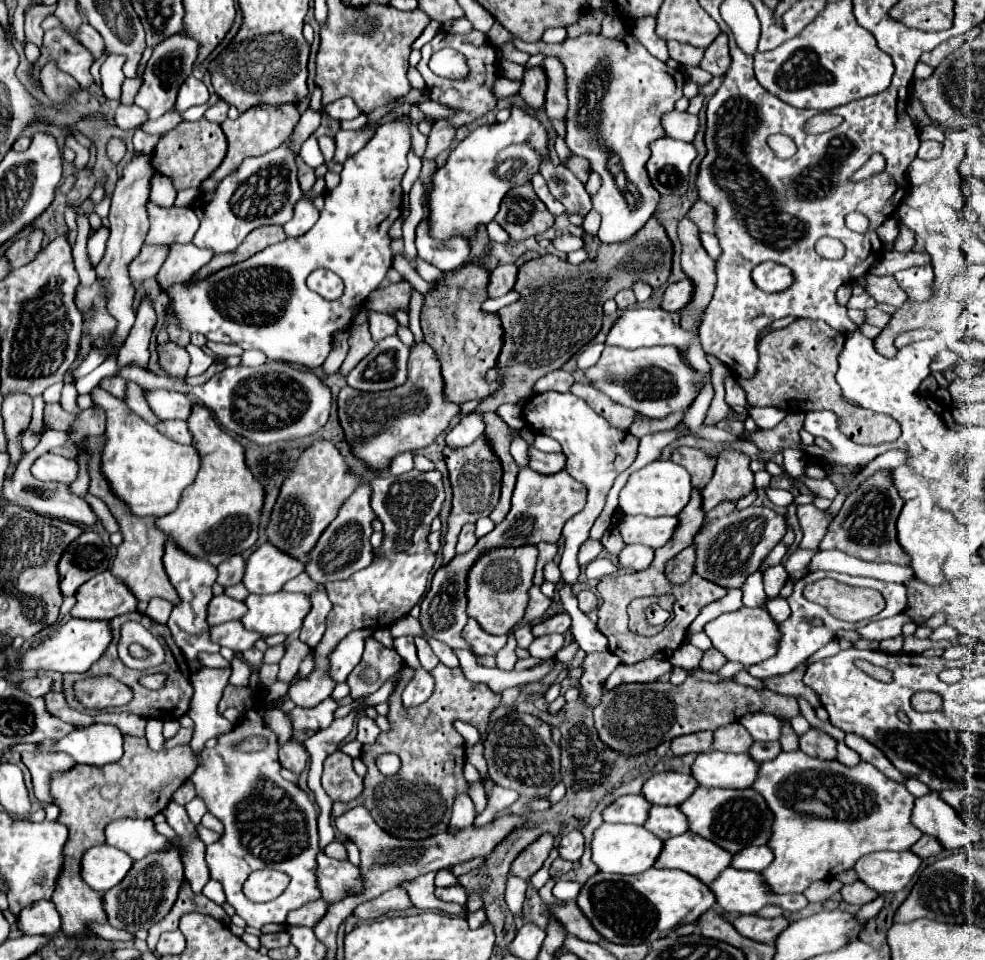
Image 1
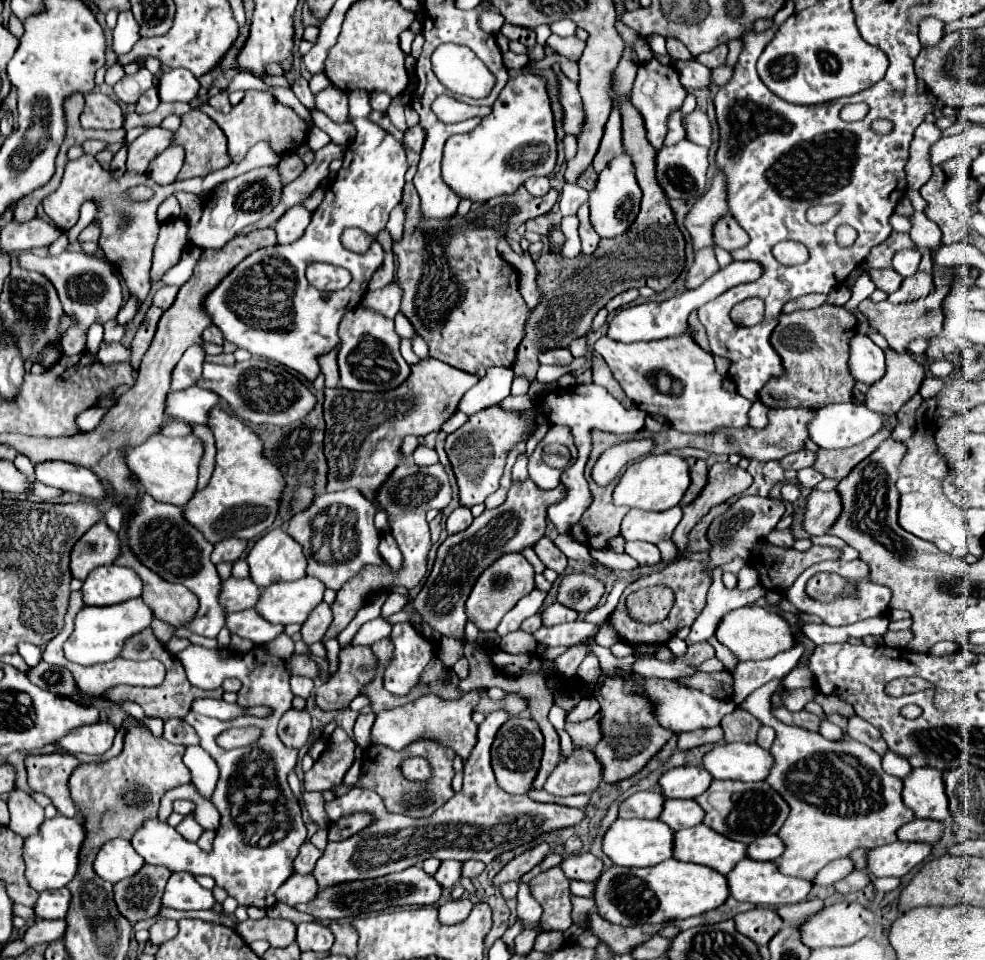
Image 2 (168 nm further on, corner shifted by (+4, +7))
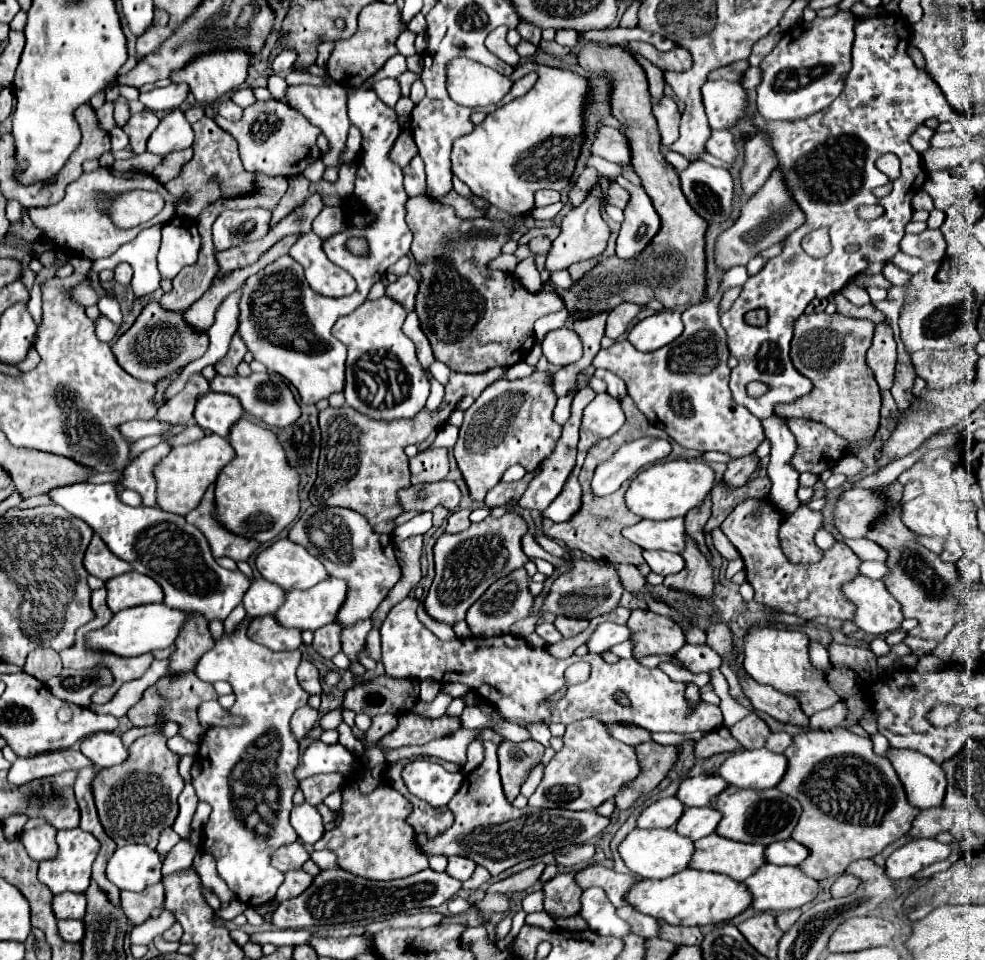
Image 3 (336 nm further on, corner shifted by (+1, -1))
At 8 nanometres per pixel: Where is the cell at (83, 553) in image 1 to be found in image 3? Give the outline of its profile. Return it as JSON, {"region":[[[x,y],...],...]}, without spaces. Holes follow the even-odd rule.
{"region":[[[97,534],[93,536],[93,540],[85,552],[83,566],[91,576],[101,578],[101,580],[109,580],[109,578],[115,578],[119,574],[133,570],[125,560],[119,560]]]}

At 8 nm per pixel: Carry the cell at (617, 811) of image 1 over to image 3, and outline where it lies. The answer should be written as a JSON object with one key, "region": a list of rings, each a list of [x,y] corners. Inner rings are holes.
{"region":[[[661,798],[639,814],[637,826],[639,828],[673,828],[677,820],[681,818],[683,810],[685,806],[677,798]]]}

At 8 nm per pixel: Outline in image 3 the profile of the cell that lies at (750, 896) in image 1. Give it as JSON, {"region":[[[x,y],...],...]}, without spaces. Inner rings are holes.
{"region":[[[763,864],[755,874],[751,874],[747,880],[743,880],[743,884],[747,886],[747,890],[753,898],[751,908],[759,910],[759,912],[765,912],[765,910],[781,912],[781,910],[801,908],[801,906],[813,902],[817,896],[817,882],[811,880],[809,876],[805,876],[797,866]]]}

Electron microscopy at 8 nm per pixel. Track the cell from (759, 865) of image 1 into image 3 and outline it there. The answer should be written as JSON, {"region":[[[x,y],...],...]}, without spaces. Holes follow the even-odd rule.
{"region":[[[783,840],[783,842],[773,842],[765,848],[765,858],[769,864],[777,866],[799,866],[801,860],[807,858],[807,848],[797,844],[795,840]]]}

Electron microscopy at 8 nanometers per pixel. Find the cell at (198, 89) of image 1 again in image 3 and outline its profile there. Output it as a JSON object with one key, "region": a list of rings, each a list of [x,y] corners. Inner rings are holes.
{"region":[[[169,84],[165,88],[155,88],[151,92],[143,92],[139,96],[139,100],[145,104],[145,108],[149,110],[175,110],[179,108],[189,94],[189,86],[187,84]]]}

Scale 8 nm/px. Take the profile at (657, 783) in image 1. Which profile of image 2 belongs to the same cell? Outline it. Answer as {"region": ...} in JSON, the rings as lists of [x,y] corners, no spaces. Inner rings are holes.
{"region":[[[680,766],[662,774],[660,788],[666,798],[696,798],[696,796],[668,796],[668,794],[702,794],[710,784],[712,776],[698,766]]]}

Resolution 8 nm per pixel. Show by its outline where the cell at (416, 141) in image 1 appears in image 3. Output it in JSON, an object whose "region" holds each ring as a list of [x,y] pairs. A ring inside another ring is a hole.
{"region":[[[271,74],[271,76],[269,76],[269,86],[267,86],[267,88],[269,88],[269,92],[273,94],[275,100],[281,100],[281,102],[289,104],[289,102],[287,102],[287,84],[285,84],[283,78]]]}

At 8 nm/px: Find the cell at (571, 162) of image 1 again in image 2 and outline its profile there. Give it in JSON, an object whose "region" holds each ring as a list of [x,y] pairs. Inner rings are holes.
{"region":[[[590,166],[590,168],[580,176],[578,186],[582,186],[582,188],[588,190],[588,192],[592,192],[592,188],[596,188],[596,180],[598,180],[598,172]]]}

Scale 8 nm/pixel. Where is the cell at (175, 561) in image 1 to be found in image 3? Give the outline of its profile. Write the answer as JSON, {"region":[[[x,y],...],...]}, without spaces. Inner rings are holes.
{"region":[[[77,482],[77,484],[69,484],[63,488],[55,488],[49,492],[49,498],[63,506],[69,514],[85,520],[95,534],[99,534],[105,544],[109,546],[109,550],[113,554],[117,554],[121,560],[129,562],[133,566],[133,570],[137,570],[139,574],[151,576],[165,592],[165,604],[177,610],[201,610],[203,616],[207,620],[225,620],[229,616],[229,612],[241,602],[243,594],[247,592],[251,580],[247,576],[243,576],[239,570],[231,572],[221,568],[215,558],[211,556],[207,538],[203,536],[203,532],[199,528],[195,528],[193,524],[189,524],[183,516],[179,514],[171,514],[165,512],[157,506],[125,506],[119,496],[115,494],[115,484],[89,484],[89,482]]]}

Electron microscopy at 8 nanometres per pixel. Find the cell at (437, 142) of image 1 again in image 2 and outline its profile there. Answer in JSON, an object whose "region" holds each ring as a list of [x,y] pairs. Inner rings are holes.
{"region":[[[412,126],[404,132],[404,146],[406,148],[410,148],[414,152],[420,152],[422,144],[424,144],[424,130],[420,126]]]}

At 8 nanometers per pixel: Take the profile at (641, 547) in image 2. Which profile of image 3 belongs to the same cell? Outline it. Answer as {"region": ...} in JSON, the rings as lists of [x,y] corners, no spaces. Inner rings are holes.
{"region":[[[643,550],[643,560],[651,568],[651,572],[669,576],[683,568],[683,558],[679,554],[661,552],[661,550]]]}

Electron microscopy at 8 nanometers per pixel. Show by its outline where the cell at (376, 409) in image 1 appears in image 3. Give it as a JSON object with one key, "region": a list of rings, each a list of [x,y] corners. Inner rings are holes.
{"region":[[[491,368],[487,374],[457,374],[451,372],[449,382],[445,384],[445,398],[441,406],[433,412],[423,408],[411,420],[375,420],[363,416],[351,406],[331,408],[319,412],[321,426],[321,456],[319,456],[319,472],[309,492],[309,500],[313,504],[323,506],[343,506],[361,512],[369,524],[379,534],[391,534],[391,520],[399,516],[403,510],[397,504],[397,490],[409,486],[409,458],[405,454],[405,446],[421,444],[429,438],[431,432],[443,428],[457,408],[463,396],[479,396],[489,384],[499,380],[505,368]]]}

